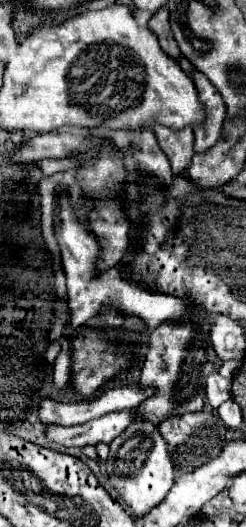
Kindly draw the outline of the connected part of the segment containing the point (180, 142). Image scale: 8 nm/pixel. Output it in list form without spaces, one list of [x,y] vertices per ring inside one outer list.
[[[154,123],[154,133],[156,133],[156,139],[162,147],[162,151],[166,153],[166,157],[170,159],[170,165],[172,165],[172,173],[178,175],[178,173],[184,173],[192,161],[192,155],[194,155],[194,133],[192,133],[192,127],[184,127],[180,131],[174,131],[166,125],[160,125],[160,123]]]

